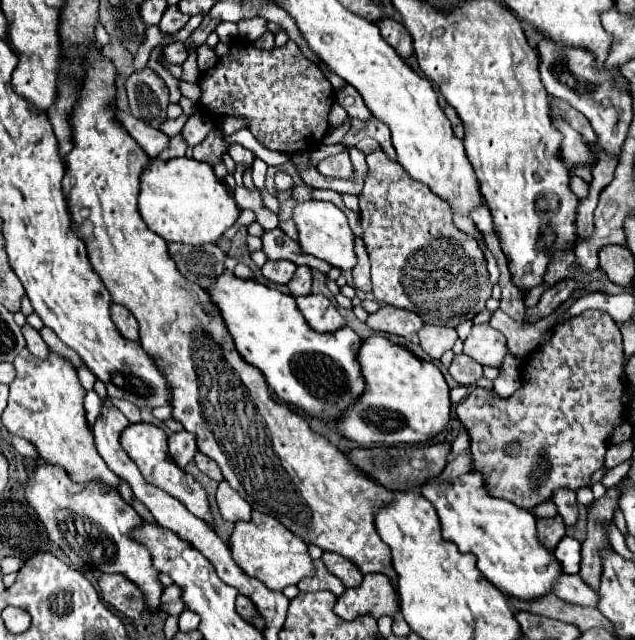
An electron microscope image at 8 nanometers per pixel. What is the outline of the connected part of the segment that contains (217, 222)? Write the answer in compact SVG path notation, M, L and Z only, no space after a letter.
M187 156L169 162L161 162L159 158L149 162L141 174L139 212L145 224L163 240L191 246L217 242L219 236L223 236L223 232L239 218L239 208L235 206L233 196L215 176L213 168Z

